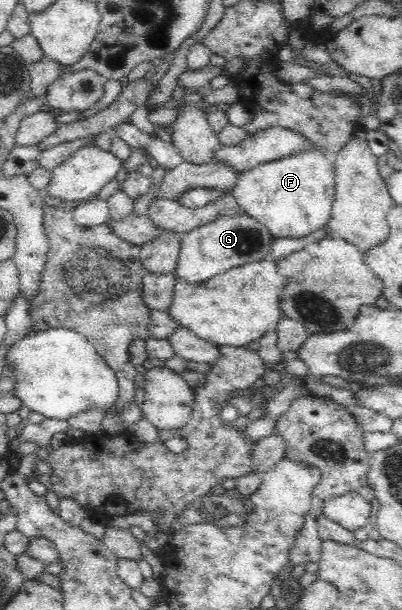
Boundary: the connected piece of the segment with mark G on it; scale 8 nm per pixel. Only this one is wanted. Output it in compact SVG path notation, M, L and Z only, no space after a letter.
M244 210L239 215L219 215L217 219L183 233L177 267L173 274L187 283L201 283L246 263L262 259L275 261L270 254L275 239L264 225Z

